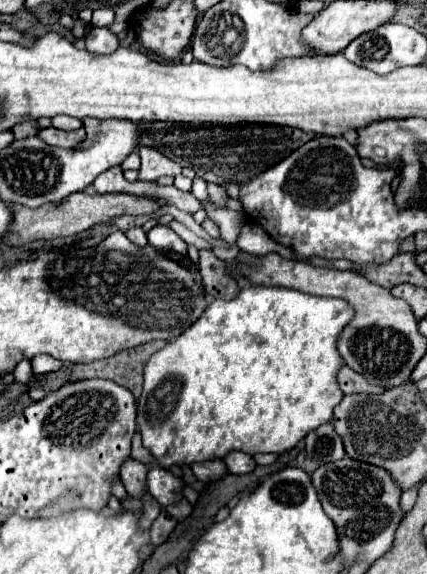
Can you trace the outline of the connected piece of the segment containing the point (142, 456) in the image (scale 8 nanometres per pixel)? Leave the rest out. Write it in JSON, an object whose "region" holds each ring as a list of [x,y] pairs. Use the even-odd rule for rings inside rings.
{"region":[[[139,432],[133,436],[133,452],[131,452],[131,458],[133,460],[137,460],[137,462],[143,462],[143,464],[151,464],[151,460],[153,460],[153,456],[149,454],[149,450],[145,450],[143,448],[143,444],[141,444],[141,436],[139,436]]]}

